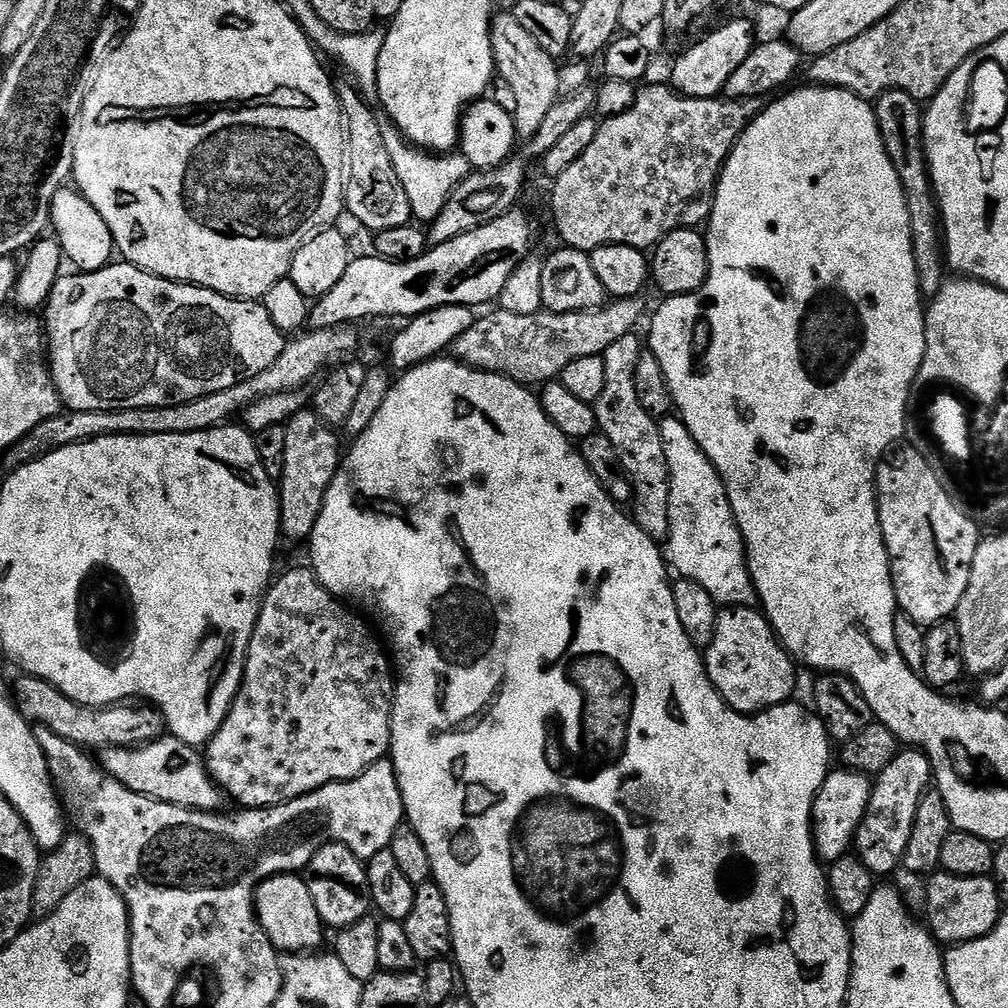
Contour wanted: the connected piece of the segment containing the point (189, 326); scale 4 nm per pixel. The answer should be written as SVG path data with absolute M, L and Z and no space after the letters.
M113 262L107 268L99 268L96 272L80 272L76 276L61 275L46 305L46 347L48 365L52 368L52 377L65 409L78 410L126 410L127 408L153 408L154 406L174 406L178 402L190 402L194 398L202 398L206 394L214 394L218 390L226 390L226 386L234 386L246 378L254 378L282 354L286 343L285 333L266 314L263 303L255 300L241 300L234 296L223 296L209 288L200 288L197 284L181 284L179 280L167 280L136 268L127 262Z

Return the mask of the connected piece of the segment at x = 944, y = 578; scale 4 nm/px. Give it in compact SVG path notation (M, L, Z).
M911 446L904 447L904 455L899 455L892 468L885 466L880 472L876 505L888 561L892 567L892 585L897 609L922 626L940 624L949 619L962 602L966 586L970 582L974 554L982 539L982 533L976 529L977 521L952 501L942 482L938 482L938 474L934 474L930 462L926 462L923 454Z

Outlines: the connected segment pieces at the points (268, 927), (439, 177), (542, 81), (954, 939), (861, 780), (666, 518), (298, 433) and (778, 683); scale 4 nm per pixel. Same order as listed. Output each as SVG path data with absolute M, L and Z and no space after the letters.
M285 874L263 880L256 887L254 903L262 930L266 930L270 942L281 953L308 954L319 949L316 947L323 942L326 929L322 918L318 918L314 898L310 898L308 882L303 875Z
M395 126L385 127L384 141L386 150L390 150L390 162L394 162L394 171L398 173L398 182L402 182L402 190L406 190L406 198L410 198L410 210L413 217L420 222L430 222L438 218L442 206L451 198L452 191L470 175L470 165L462 154L444 156L439 160L431 156L431 151L417 146L407 140Z
M508 10L492 17L492 49L499 79L510 82L514 95L518 98L518 110L514 114L517 137L531 138L536 135L538 126L546 122L550 106L554 106L561 99L562 93L558 86L560 68L557 61L550 54L546 54L546 50L542 50L538 42L534 42L534 37Z
M940 870L929 880L932 881L928 884L926 924L941 945L965 944L996 929L996 924L1000 921L1002 901L1000 890L992 876L951 876L949 872Z
M843 766L837 768L837 772L836 769L829 771L812 803L812 845L825 865L849 855L872 797L873 781L865 773Z
M633 334L613 342L610 350L603 354L606 362L606 386L602 390L602 398L594 405L596 423L610 442L614 442L614 450L618 450L618 458L626 470L628 480L632 484L631 515L636 524L657 542L667 541L670 528L670 478L666 450L662 450L660 426L657 421L642 410L642 402L638 402L638 390L634 390L634 370L638 367L638 358L642 351L642 340Z
M314 410L294 414L284 425L286 430L286 462L278 481L280 498L280 531L290 540L309 539L322 514L328 487L334 482L336 471L342 463L342 448L336 437L337 429L327 424Z
M746 604L721 607L716 614L714 638L702 655L710 682L735 712L766 712L793 699L798 665L777 640L772 624L759 607Z

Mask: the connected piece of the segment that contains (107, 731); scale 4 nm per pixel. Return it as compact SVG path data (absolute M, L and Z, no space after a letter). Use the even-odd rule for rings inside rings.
M21 675L21 680L14 684L14 699L17 708L29 721L54 730L58 738L76 744L85 750L103 750L106 748L141 748L159 740L165 735L164 715L154 704L147 702L121 702L102 708L90 708L86 704L74 702L63 696L53 684L37 676Z

